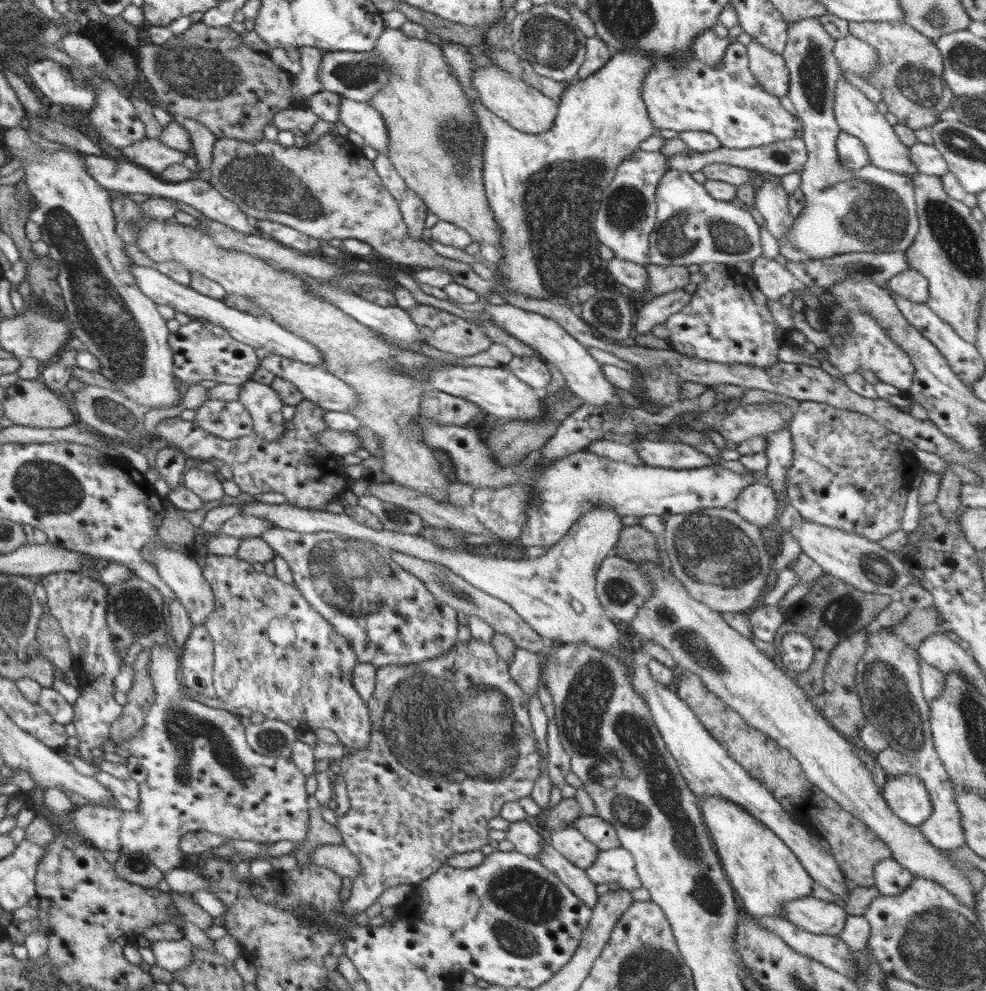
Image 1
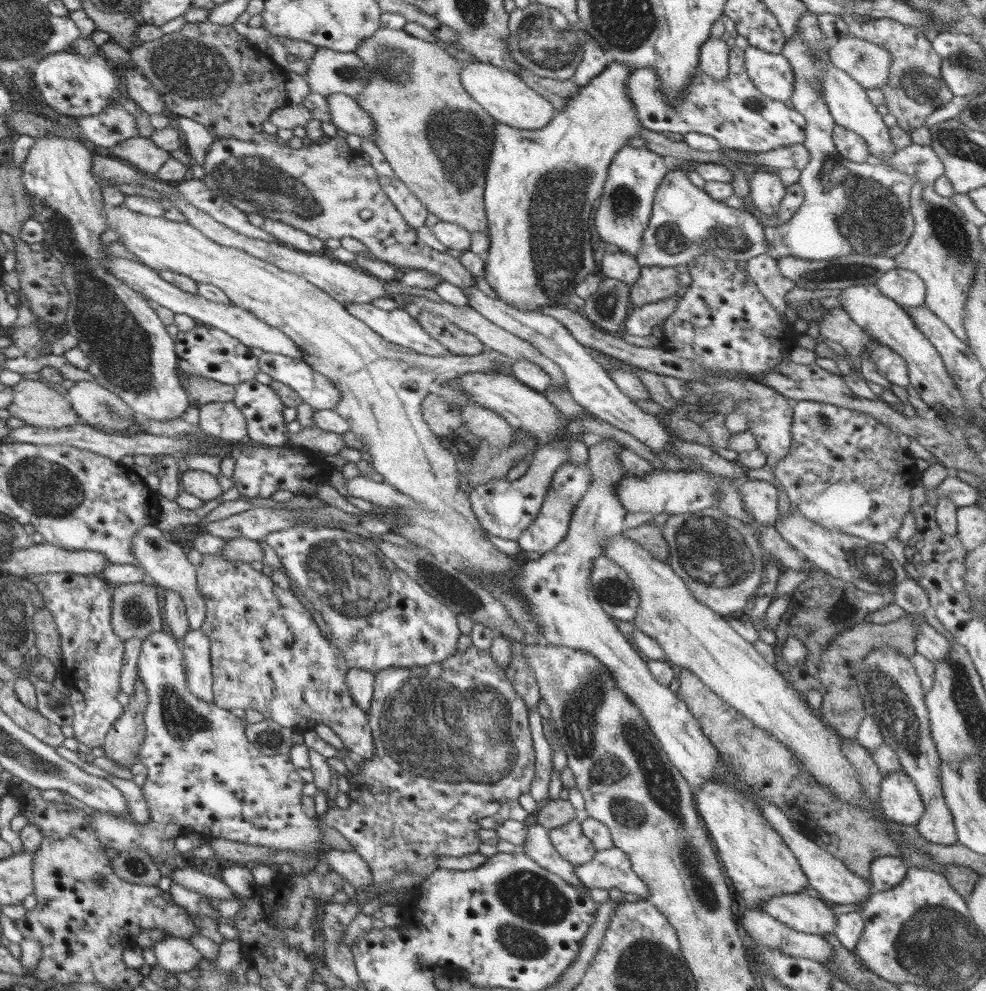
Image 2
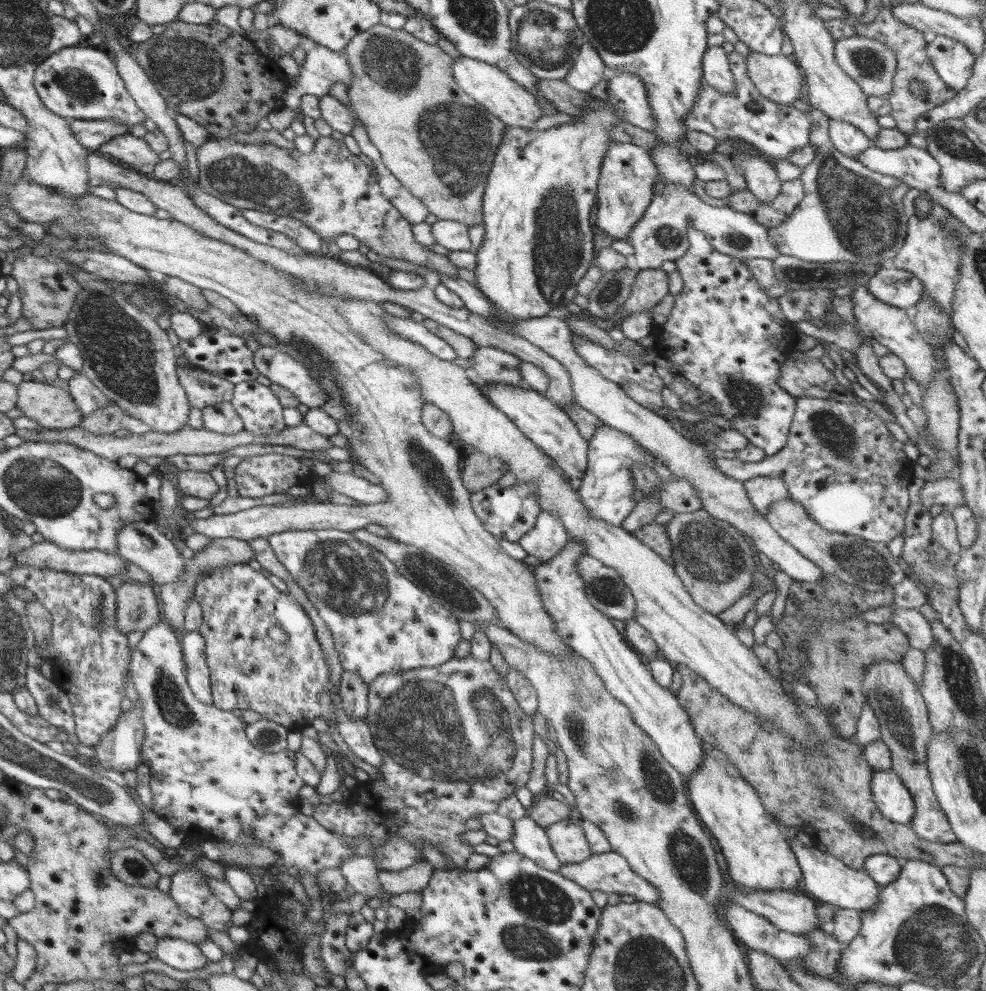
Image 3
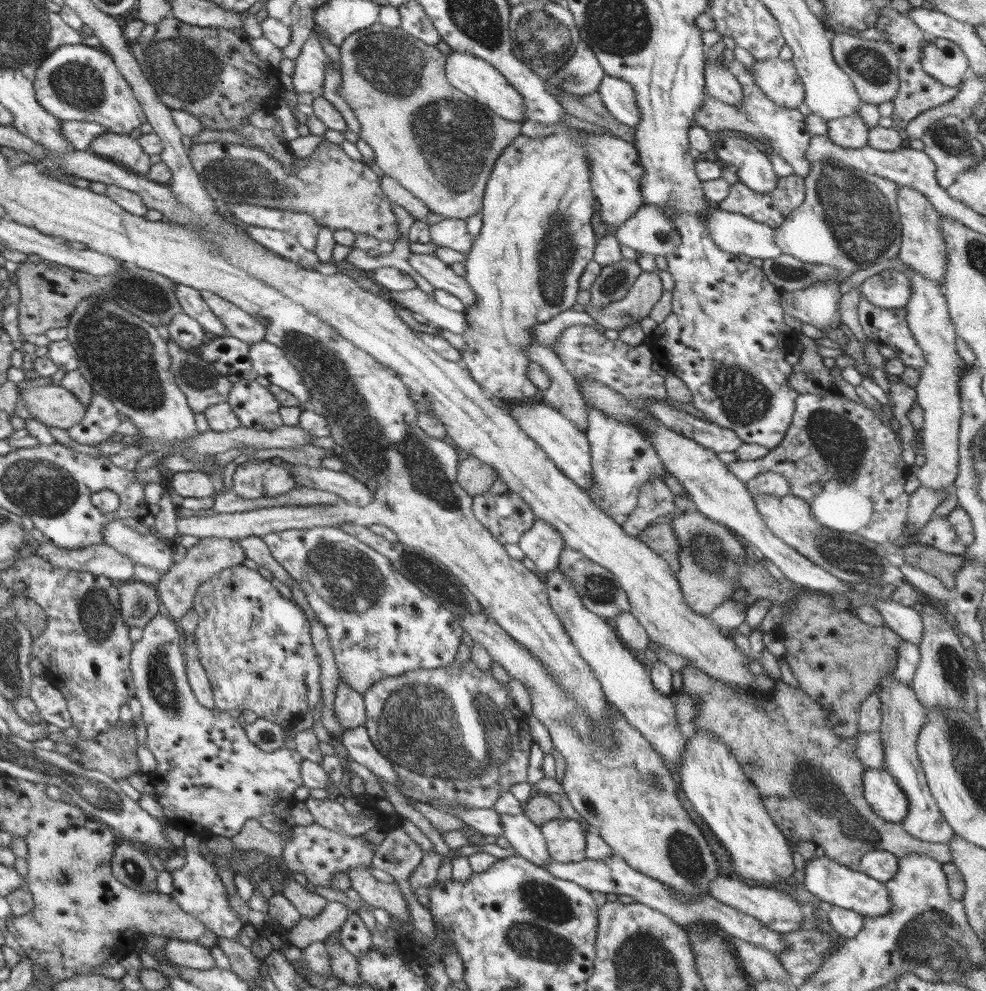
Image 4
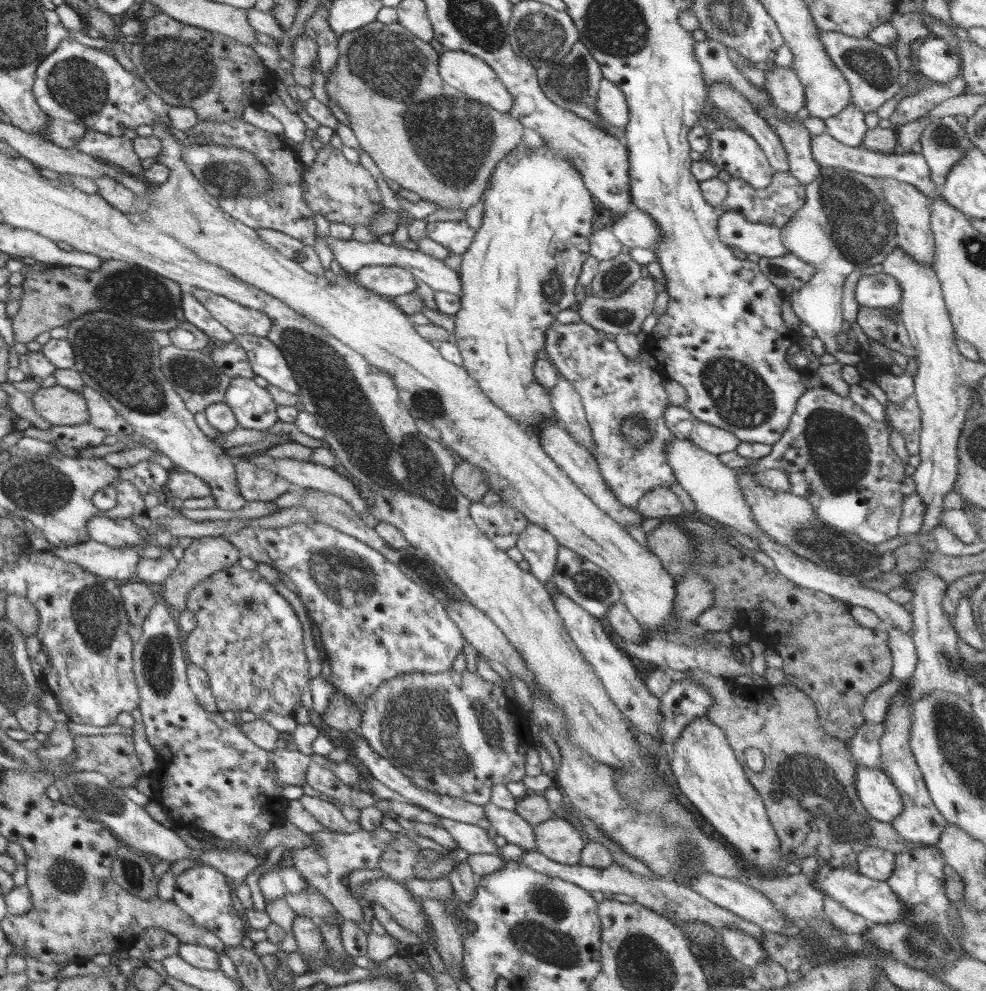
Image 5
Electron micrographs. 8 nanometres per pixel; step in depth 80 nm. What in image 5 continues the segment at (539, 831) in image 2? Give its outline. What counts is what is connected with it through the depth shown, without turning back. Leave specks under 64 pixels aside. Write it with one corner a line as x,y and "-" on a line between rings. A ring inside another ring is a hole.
490,802
482,808
490,826
498,835
504,836
508,843
522,846
525,852
537,850
533,827
528,825
522,816
518,816
514,811
498,808

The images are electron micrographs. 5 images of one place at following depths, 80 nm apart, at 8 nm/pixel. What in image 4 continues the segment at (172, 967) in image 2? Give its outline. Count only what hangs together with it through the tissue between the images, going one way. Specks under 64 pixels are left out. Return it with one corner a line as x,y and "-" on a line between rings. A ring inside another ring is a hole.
168,939
165,945
165,956
161,958
188,968
211,969
216,967
209,948
180,939

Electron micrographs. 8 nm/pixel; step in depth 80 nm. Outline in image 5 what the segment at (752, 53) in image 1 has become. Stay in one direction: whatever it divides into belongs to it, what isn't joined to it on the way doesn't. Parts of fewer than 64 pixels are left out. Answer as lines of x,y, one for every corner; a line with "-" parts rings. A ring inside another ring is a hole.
774,65
774,68
766,73
763,88
769,94
771,102
782,111
796,114
805,106
803,84
791,68
780,68

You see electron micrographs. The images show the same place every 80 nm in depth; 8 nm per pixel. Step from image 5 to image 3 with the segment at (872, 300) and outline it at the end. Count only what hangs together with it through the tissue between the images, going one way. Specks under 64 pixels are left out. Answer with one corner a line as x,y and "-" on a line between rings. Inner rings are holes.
881,268
865,285
868,292
890,306
908,309
920,302
922,284
910,272
898,268

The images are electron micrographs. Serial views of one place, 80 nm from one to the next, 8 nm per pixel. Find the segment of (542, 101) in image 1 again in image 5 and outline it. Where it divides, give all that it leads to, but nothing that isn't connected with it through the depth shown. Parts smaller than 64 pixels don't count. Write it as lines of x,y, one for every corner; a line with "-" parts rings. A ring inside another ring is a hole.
446,50
444,53
439,54
438,72
446,84
469,95
470,98
487,104
498,112
511,112
513,107
512,95
502,84
497,74
492,71
492,68
489,68
488,64
485,64
484,60
481,60
478,56
460,50

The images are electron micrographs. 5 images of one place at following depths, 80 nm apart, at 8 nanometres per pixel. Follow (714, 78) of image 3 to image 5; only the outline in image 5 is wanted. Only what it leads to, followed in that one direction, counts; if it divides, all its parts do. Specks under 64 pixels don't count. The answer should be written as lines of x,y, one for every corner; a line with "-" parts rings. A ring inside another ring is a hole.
716,83
708,86
708,100
734,119
757,142
774,171
789,170
787,152
782,141
745,96
729,84

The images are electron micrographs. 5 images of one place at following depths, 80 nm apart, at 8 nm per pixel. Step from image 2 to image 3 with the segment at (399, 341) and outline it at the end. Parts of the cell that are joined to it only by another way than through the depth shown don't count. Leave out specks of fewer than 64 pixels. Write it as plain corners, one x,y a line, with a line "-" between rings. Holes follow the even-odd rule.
391,316
391,320
390,331
394,331
398,337
422,345
422,347
428,349
428,352
435,354
442,360
453,361
458,357
456,351
445,341
442,341
442,338
438,338
438,336
429,332
421,322
416,322
412,317

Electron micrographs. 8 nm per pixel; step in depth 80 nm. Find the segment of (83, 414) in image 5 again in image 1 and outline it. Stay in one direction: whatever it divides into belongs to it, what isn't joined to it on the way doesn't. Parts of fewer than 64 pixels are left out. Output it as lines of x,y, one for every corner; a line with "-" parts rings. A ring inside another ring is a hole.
19,378
12,386
7,387
6,391
8,400
4,398
1,405
4,416
7,416
14,425
34,428
64,428
78,423
74,409
64,401
62,395
48,389
41,378
36,380

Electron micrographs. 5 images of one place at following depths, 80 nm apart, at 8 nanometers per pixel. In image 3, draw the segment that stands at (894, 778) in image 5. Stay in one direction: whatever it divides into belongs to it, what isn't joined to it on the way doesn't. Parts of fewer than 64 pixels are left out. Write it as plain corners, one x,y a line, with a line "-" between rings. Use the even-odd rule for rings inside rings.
881,660
867,668
863,678
865,702
872,708
879,722
881,742
890,750
891,770
900,776
904,786
914,799
916,815
912,817
909,827
921,838
930,842
950,844
957,841
948,820
938,804
932,790
930,776
926,768
926,746
933,734
929,721
927,704
917,684
904,670
901,661

